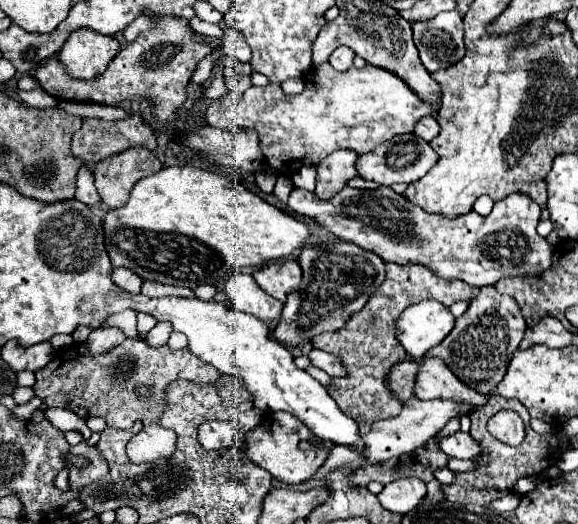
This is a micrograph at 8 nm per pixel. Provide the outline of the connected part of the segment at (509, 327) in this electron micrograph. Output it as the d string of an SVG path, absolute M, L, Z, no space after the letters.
M484 285L470 299L464 315L456 319L452 333L448 333L448 337L436 345L436 349L430 349L428 357L440 357L464 385L486 395L502 381L506 367L524 337L524 331L526 323L516 301L498 293L494 285Z

